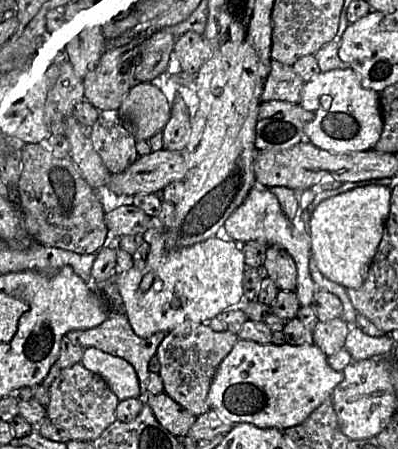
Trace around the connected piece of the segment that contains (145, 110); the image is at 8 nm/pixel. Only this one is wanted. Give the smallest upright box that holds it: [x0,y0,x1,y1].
[117,82,170,141]

